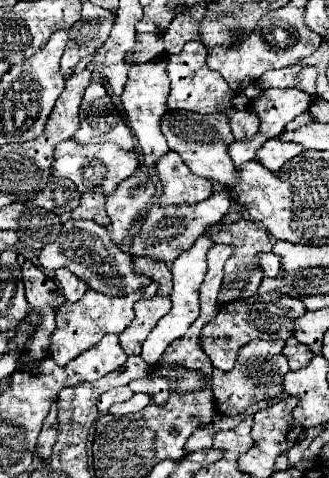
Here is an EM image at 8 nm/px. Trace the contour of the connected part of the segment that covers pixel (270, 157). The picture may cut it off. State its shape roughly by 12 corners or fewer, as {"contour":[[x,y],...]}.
{"contour":[[279,139],[265,143],[257,159],[279,173],[285,163],[307,151],[297,143]]}

